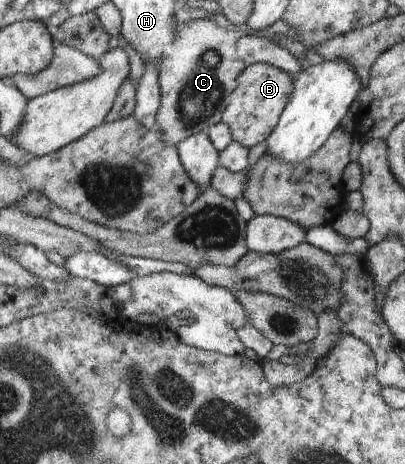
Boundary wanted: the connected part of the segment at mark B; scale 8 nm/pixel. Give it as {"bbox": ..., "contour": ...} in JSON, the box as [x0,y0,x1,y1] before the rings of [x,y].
{"bbox":[223,63,294,149],"contour":[[[268,63],[247,66],[237,79],[238,86],[232,93],[230,106],[225,110],[223,122],[232,129],[232,138],[238,144],[250,149],[271,136],[288,101],[291,100],[294,79],[279,67]]]}

